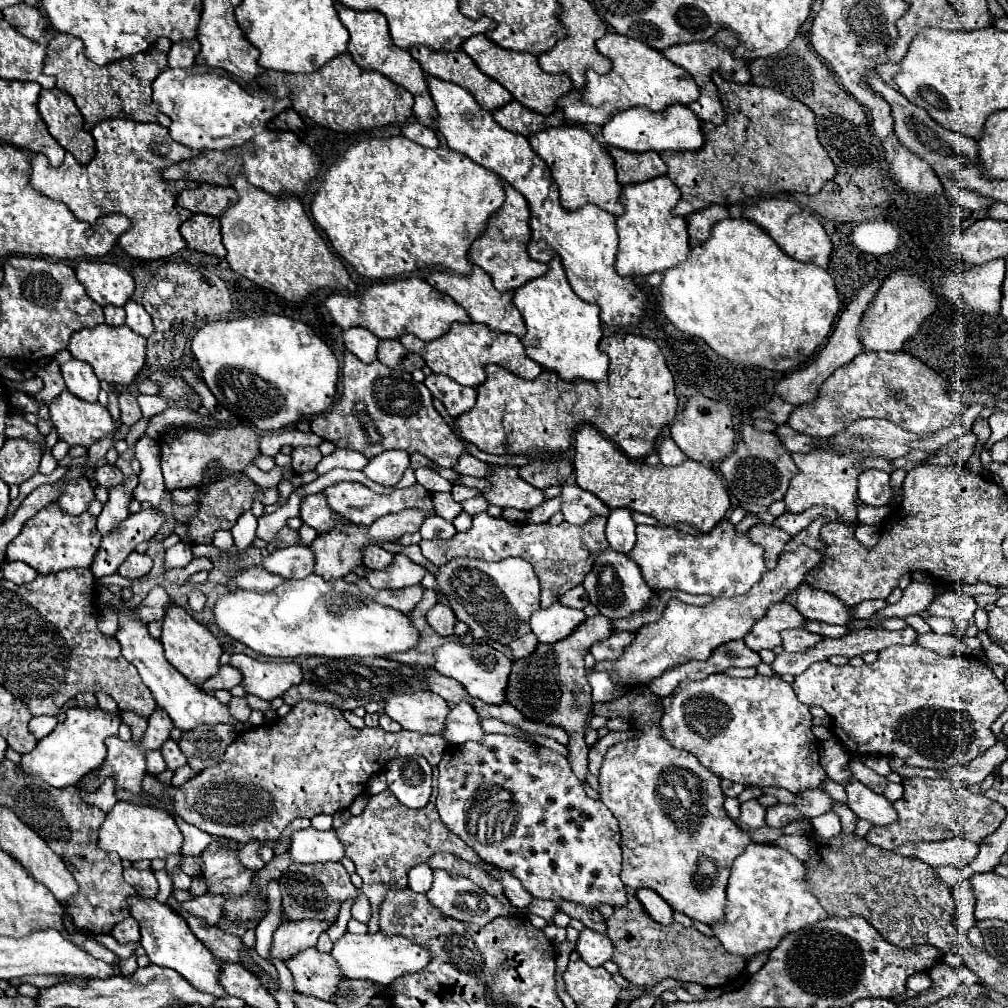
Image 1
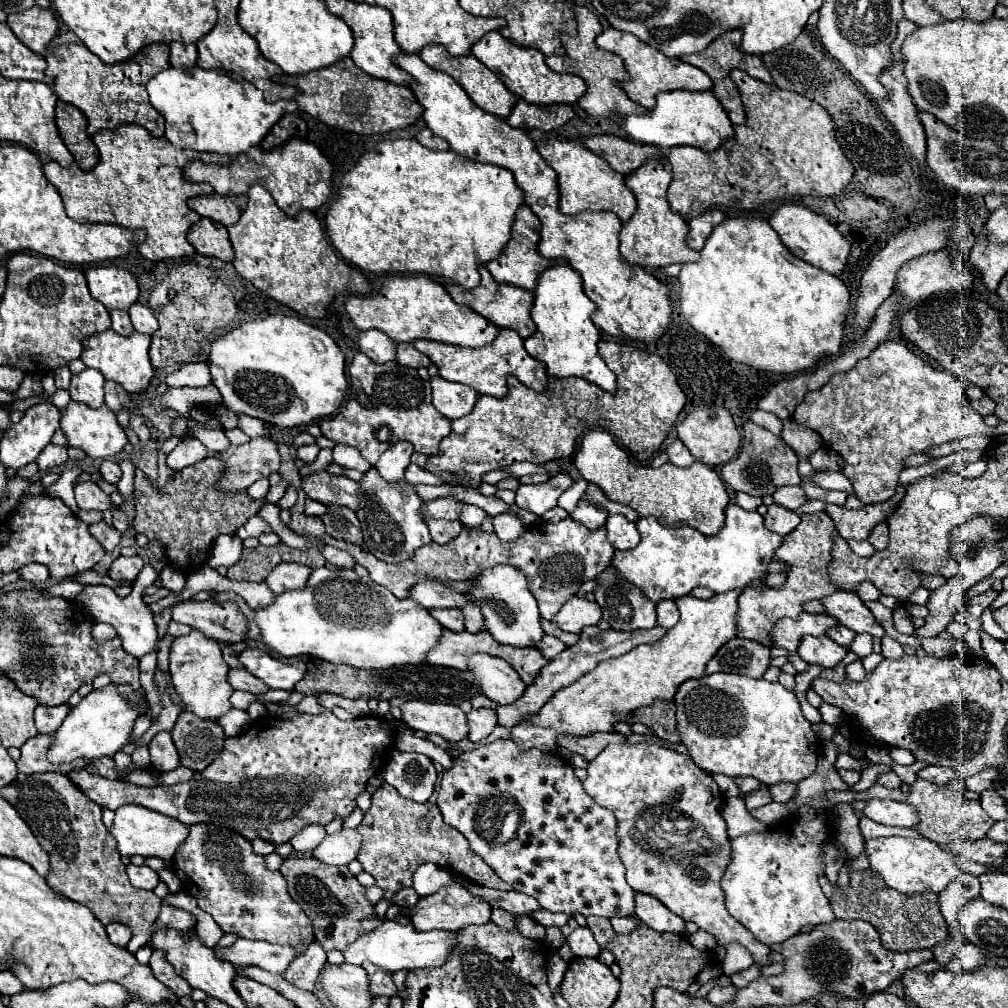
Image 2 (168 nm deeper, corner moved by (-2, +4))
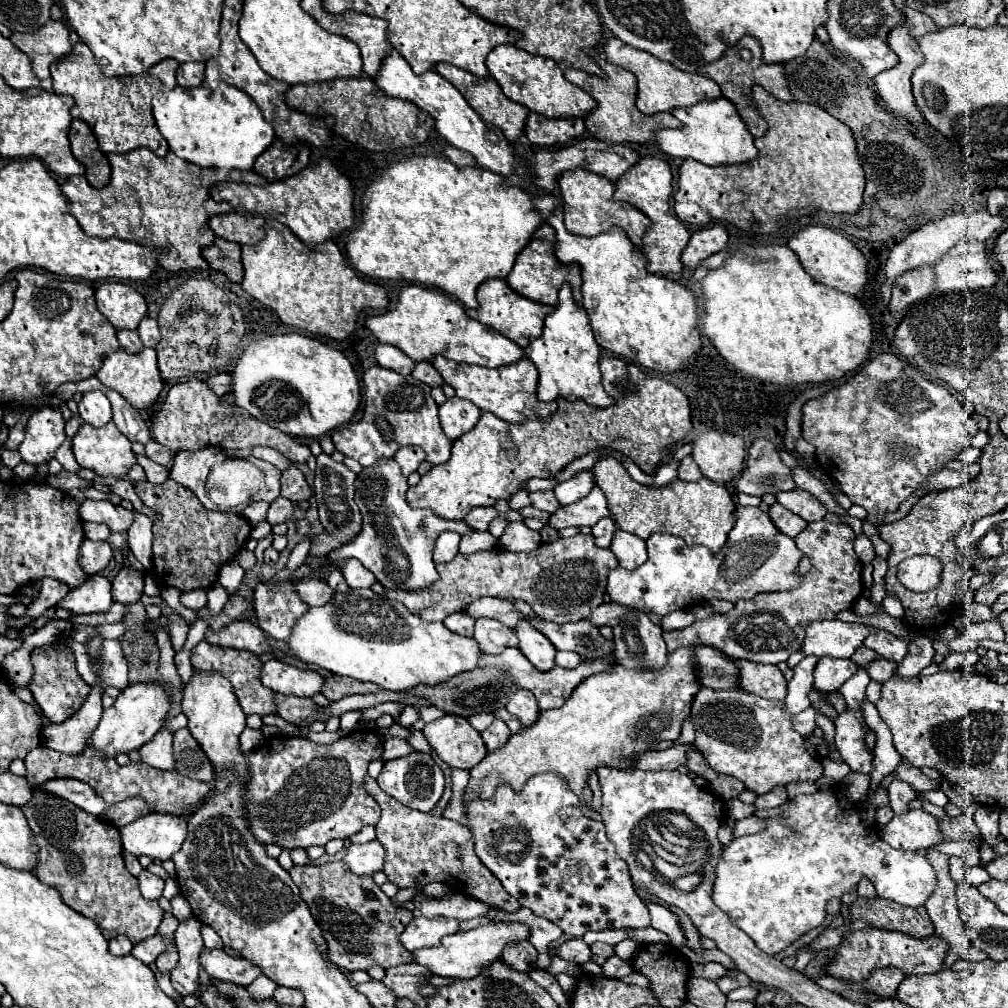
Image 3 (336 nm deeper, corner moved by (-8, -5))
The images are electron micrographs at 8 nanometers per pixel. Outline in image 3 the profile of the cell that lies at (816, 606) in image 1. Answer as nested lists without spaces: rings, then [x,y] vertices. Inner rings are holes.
[[[880,629],[868,635],[868,639],[864,639],[864,647],[876,651],[880,657],[894,663],[900,663],[908,653],[908,643],[904,639],[898,639],[892,633]]]

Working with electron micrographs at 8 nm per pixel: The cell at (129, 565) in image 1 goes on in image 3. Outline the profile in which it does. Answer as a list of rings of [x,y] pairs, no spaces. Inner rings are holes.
[[[124,567],[112,581],[112,599],[130,605],[140,599],[142,589],[144,589],[144,573],[132,567]]]

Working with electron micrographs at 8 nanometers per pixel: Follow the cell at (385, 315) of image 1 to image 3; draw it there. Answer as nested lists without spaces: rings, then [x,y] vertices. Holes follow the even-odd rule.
[[[406,285],[400,291],[398,305],[392,311],[366,319],[366,327],[378,337],[380,343],[394,345],[414,361],[430,361],[436,355],[448,357],[456,363],[472,363],[480,367],[502,367],[516,363],[524,351],[492,327],[466,315],[462,305],[446,293],[432,291],[420,285]]]

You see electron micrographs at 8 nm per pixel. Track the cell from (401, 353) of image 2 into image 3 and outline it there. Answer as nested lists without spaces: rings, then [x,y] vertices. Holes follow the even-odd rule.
[[[428,361],[416,363],[416,367],[414,367],[414,371],[412,371],[412,377],[418,379],[418,381],[422,381],[422,383],[428,383],[430,387],[442,387],[442,385],[444,385],[442,375],[440,375],[440,373],[432,367],[432,363],[428,363]]]

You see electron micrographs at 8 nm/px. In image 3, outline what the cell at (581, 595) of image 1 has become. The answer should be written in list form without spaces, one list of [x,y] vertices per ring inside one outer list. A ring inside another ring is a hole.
[[[740,507],[736,525],[724,543],[722,555],[710,553],[706,547],[688,547],[684,539],[672,535],[650,535],[646,541],[648,561],[636,571],[616,567],[610,571],[606,593],[612,601],[636,609],[648,609],[656,615],[668,615],[676,609],[694,607],[710,599],[754,599],[758,593],[788,591],[802,583],[798,563],[802,559],[794,539],[780,533],[770,515],[760,507]]]

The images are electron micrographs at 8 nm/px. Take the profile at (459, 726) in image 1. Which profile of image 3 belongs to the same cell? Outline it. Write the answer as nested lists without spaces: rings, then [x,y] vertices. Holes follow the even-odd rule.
[[[494,719],[494,723],[486,731],[482,731],[482,739],[484,739],[488,751],[496,751],[502,745],[506,745],[510,735],[512,733],[510,733],[510,729],[506,727],[506,723],[502,719]]]

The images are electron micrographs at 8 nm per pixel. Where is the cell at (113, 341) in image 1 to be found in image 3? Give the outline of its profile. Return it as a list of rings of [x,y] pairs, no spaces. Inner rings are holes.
[[[118,349],[118,351],[104,357],[104,363],[102,363],[100,371],[96,373],[96,377],[100,379],[102,385],[118,391],[128,403],[132,403],[134,409],[152,407],[164,387],[158,365],[156,365],[156,351],[154,349],[144,349],[142,353],[136,353],[136,355],[130,355],[122,349]]]

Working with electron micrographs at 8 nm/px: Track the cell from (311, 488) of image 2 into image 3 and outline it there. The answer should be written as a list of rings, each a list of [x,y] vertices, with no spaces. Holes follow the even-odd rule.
[[[290,467],[288,471],[282,473],[280,485],[282,485],[280,495],[286,497],[286,499],[290,499],[290,501],[306,501],[312,495],[312,491],[310,491],[310,487],[308,487],[302,471],[296,469],[296,467]]]

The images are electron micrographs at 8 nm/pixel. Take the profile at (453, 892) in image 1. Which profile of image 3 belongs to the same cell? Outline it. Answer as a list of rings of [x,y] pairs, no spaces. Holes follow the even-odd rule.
[[[412,919],[400,935],[400,943],[410,953],[424,947],[438,947],[442,937],[456,933],[456,919]]]

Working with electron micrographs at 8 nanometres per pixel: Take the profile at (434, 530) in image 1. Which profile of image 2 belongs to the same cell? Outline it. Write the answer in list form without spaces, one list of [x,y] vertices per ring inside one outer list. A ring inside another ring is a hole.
[[[430,520],[428,530],[430,530],[430,536],[434,542],[446,544],[460,534],[462,522],[458,522],[458,520]]]

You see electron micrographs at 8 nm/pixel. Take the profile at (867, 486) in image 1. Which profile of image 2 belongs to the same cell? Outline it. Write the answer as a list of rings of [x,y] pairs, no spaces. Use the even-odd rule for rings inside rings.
[[[882,342],[868,358],[860,360],[850,372],[834,374],[828,384],[820,390],[812,390],[804,396],[804,402],[796,406],[794,420],[806,428],[818,432],[826,446],[836,450],[844,460],[844,476],[852,482],[854,494],[864,504],[886,502],[896,494],[898,474],[902,470],[902,460],[910,454],[924,452],[930,446],[952,442],[966,436],[992,436],[992,430],[978,412],[972,410],[970,400],[966,398],[964,384],[946,370],[936,370],[916,356],[902,342]]]

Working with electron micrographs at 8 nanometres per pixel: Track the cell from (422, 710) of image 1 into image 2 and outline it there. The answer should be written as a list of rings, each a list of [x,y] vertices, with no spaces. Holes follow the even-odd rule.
[[[406,700],[402,706],[402,722],[424,734],[440,734],[444,740],[456,742],[466,738],[466,714],[454,704]]]

